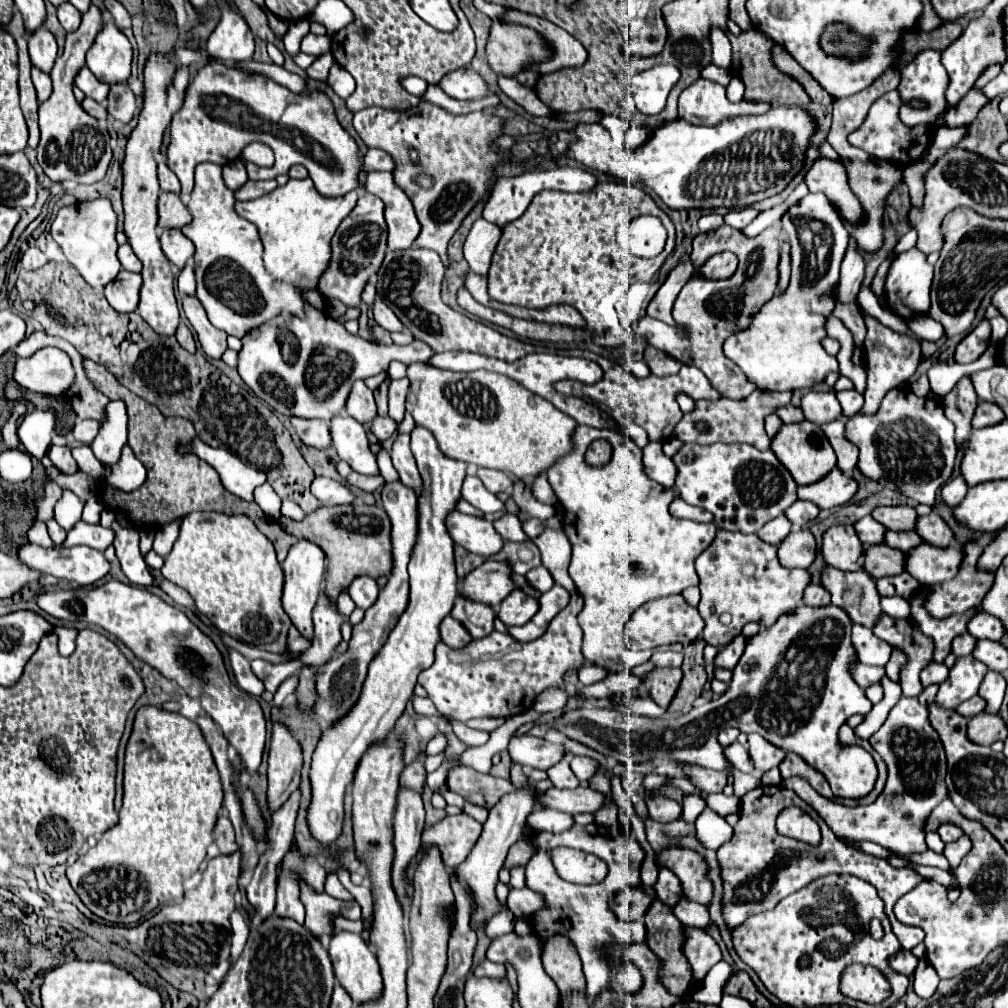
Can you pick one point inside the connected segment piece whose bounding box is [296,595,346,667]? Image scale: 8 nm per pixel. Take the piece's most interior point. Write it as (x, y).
(327, 622)

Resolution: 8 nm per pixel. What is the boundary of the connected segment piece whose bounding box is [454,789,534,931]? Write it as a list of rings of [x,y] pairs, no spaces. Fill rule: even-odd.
[[[516,789],[514,793],[510,793],[508,797],[502,797],[500,803],[490,811],[488,821],[484,823],[484,831],[476,843],[476,847],[472,849],[472,853],[466,857],[466,861],[456,867],[456,877],[468,885],[468,891],[472,895],[474,901],[474,911],[472,911],[472,929],[480,929],[484,927],[500,909],[502,903],[496,897],[496,885],[498,885],[498,871],[502,869],[502,863],[510,851],[510,847],[520,839],[524,825],[526,825],[526,817],[534,807],[534,797],[532,791],[520,791]]]

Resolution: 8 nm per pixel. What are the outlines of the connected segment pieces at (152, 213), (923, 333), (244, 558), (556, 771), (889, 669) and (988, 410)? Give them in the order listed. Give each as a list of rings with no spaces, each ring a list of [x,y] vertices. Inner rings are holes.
[[[176,45],[170,53],[156,53],[152,51],[144,65],[144,91],[142,91],[142,109],[138,117],[138,125],[128,137],[126,145],[126,157],[122,161],[122,205],[124,205],[124,233],[128,237],[128,243],[132,245],[136,257],[142,261],[142,291],[140,291],[140,305],[138,313],[140,317],[158,333],[172,337],[176,335],[178,323],[180,323],[180,311],[174,295],[174,273],[172,265],[166,259],[166,255],[160,249],[160,241],[156,235],[156,201],[160,195],[158,187],[158,175],[156,175],[156,161],[154,153],[160,151],[162,139],[166,129],[172,123],[172,111],[168,109],[168,89],[174,81],[174,75],[180,67],[188,67],[190,63],[198,63],[202,55],[194,49],[188,49],[186,45]]]
[[[916,315],[916,317],[908,319],[906,323],[922,340],[936,342],[944,336],[944,328],[941,323],[925,315]]]
[[[216,511],[186,515],[180,523],[178,541],[166,557],[162,575],[178,587],[186,589],[194,597],[198,611],[206,615],[226,635],[270,653],[286,651],[290,621],[282,609],[282,567],[276,559],[272,541],[264,533],[260,533],[246,515],[226,515]]]
[[[566,753],[564,759],[562,759],[558,765],[552,765],[552,769],[548,769],[546,773],[548,773],[550,781],[552,781],[556,787],[578,787],[580,783],[578,783],[578,779],[576,779],[576,775],[572,773],[566,757],[570,757],[570,753]]]
[[[892,649],[892,655],[890,655],[890,661],[888,661],[888,665],[886,665],[886,675],[894,681],[894,683],[900,683],[900,671],[902,671],[902,667],[904,667],[904,663],[906,663],[906,655],[902,655],[902,651],[900,649]]]
[[[978,401],[978,407],[976,407],[974,419],[972,419],[972,427],[974,429],[992,427],[992,425],[998,425],[1004,417],[1006,415],[1004,415],[1004,411],[998,405],[988,403],[988,401]]]

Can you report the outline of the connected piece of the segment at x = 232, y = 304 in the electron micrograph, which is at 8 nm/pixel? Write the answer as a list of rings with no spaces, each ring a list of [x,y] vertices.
[[[200,163],[196,167],[196,185],[188,203],[192,223],[186,225],[182,233],[196,245],[196,295],[202,301],[210,323],[228,335],[242,339],[248,331],[278,317],[282,311],[296,317],[304,317],[304,311],[310,305],[324,311],[326,301],[318,289],[296,289],[288,281],[278,281],[266,271],[262,261],[264,247],[256,233],[256,225],[240,217],[234,203],[234,193],[222,181],[222,167],[216,163]]]

